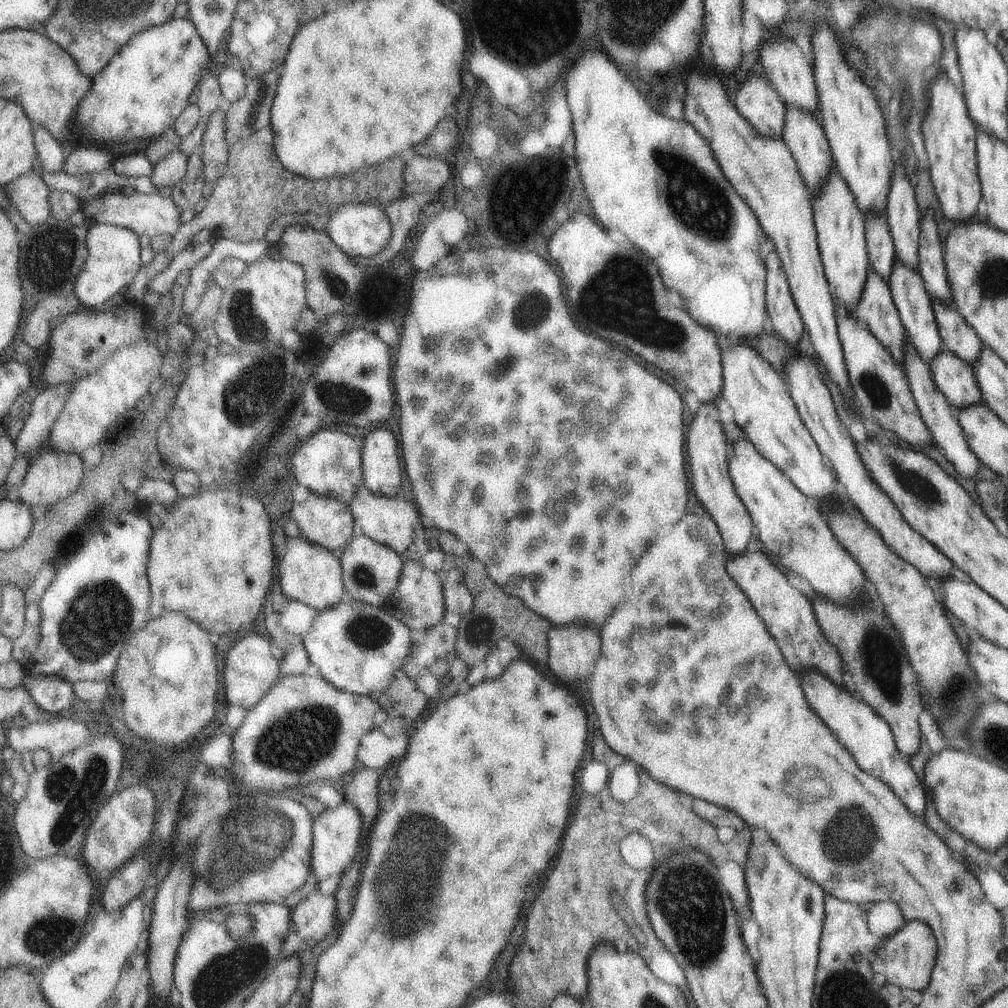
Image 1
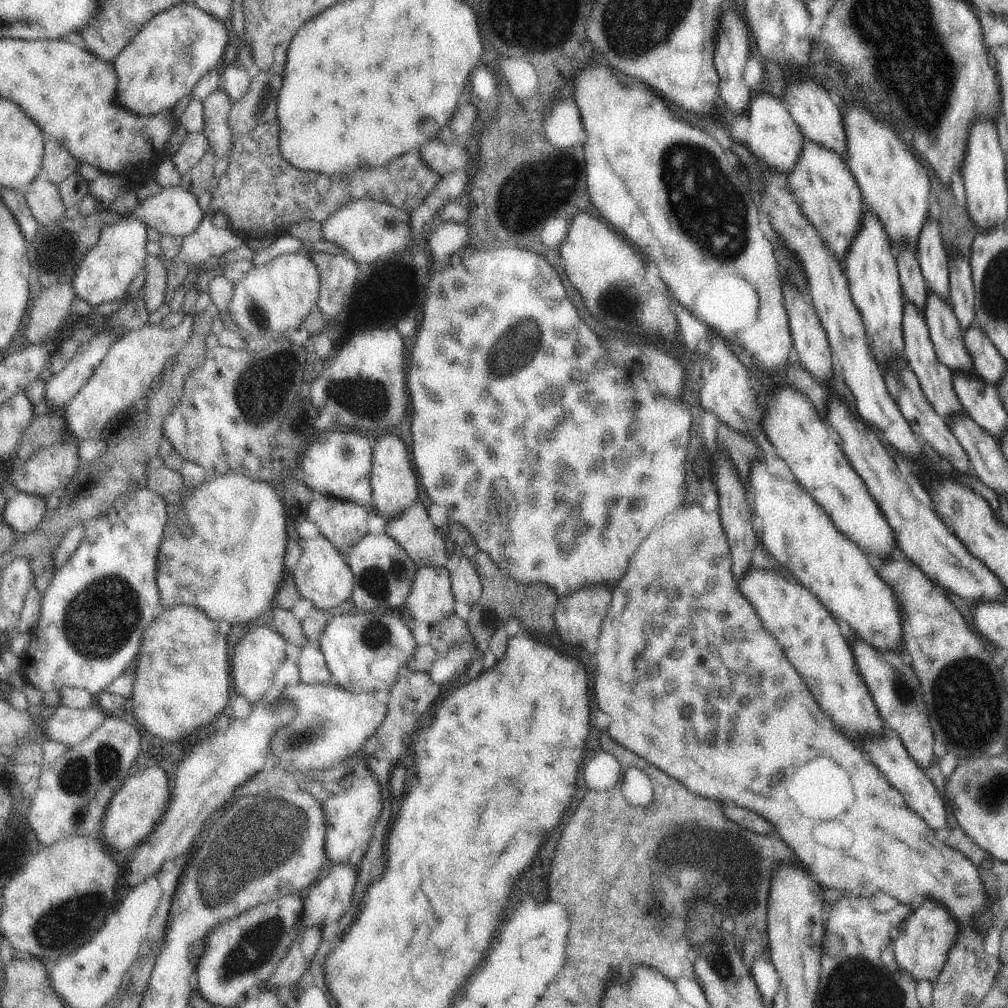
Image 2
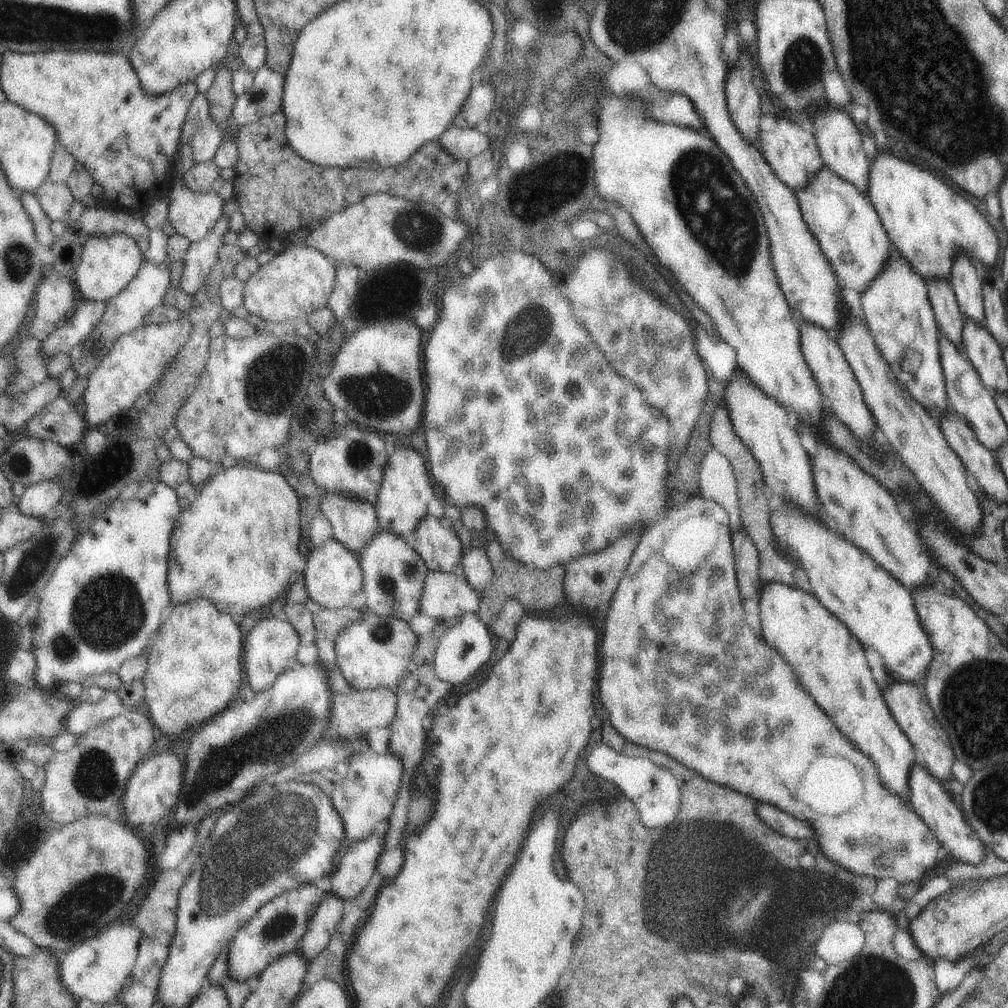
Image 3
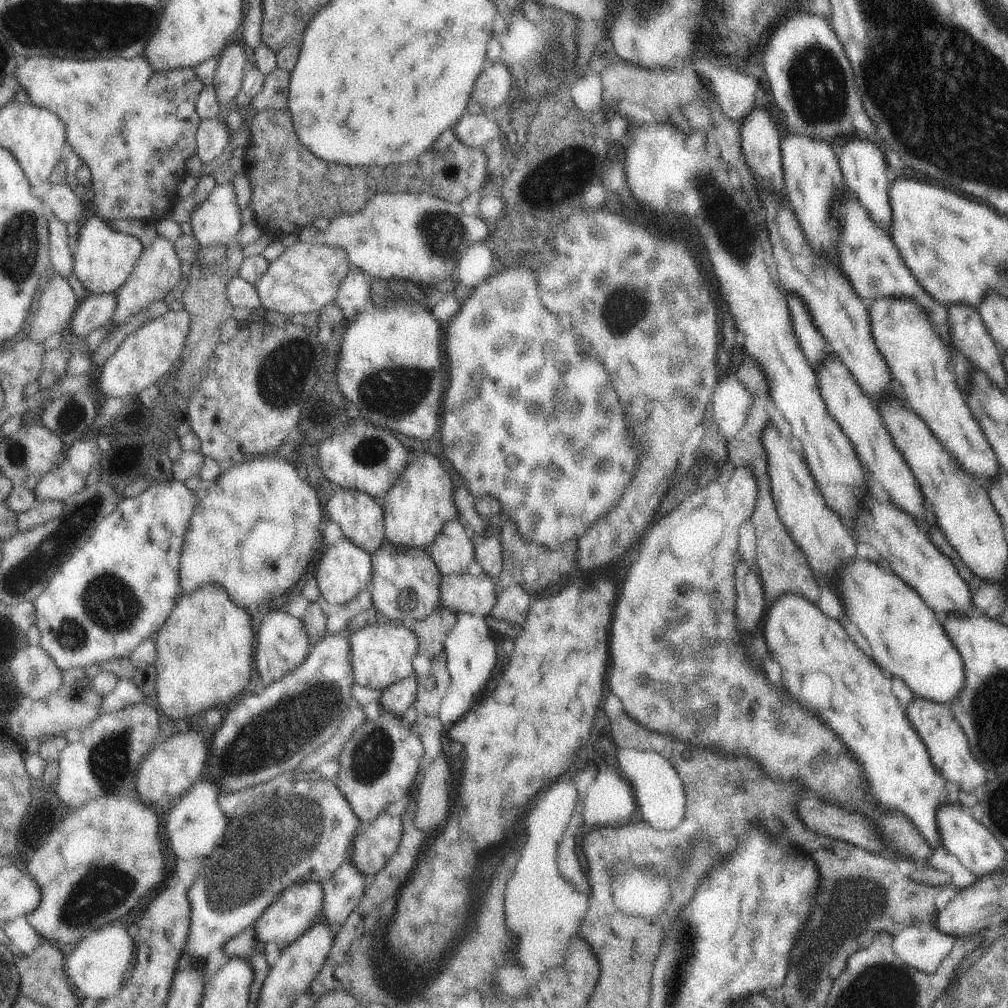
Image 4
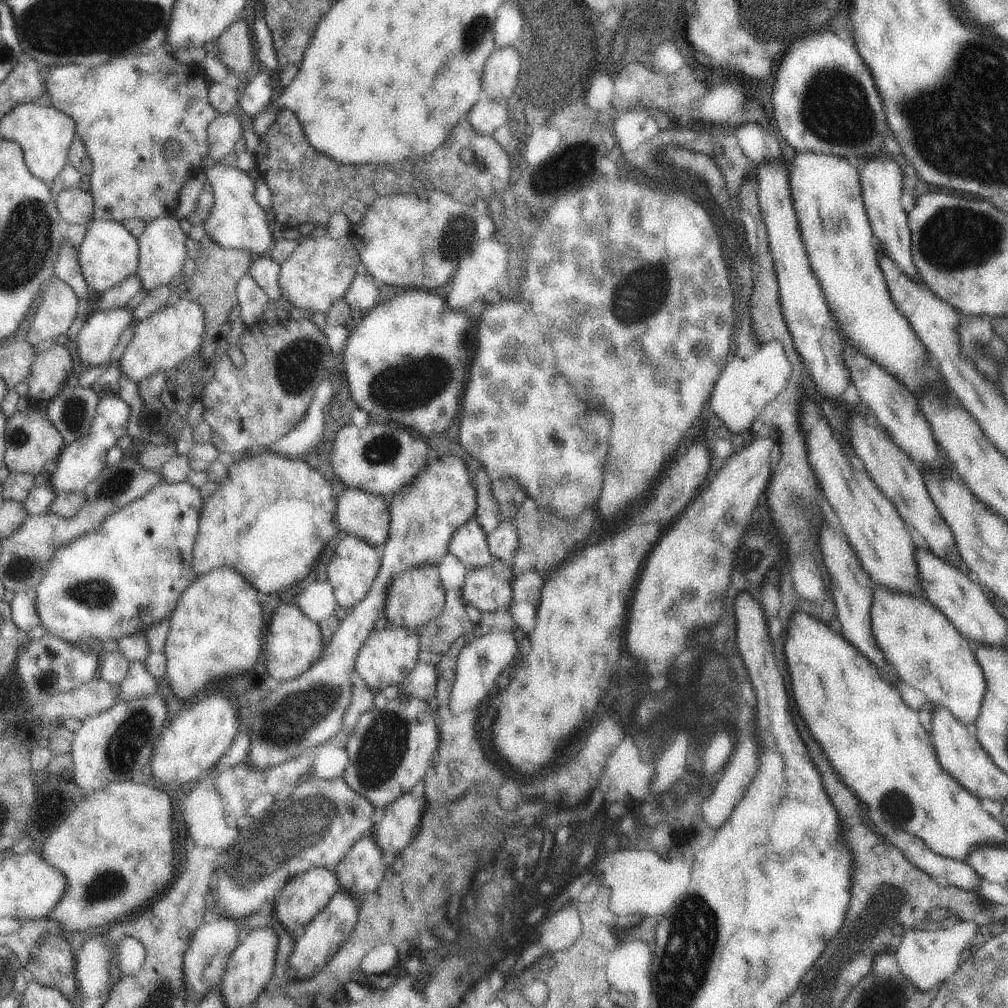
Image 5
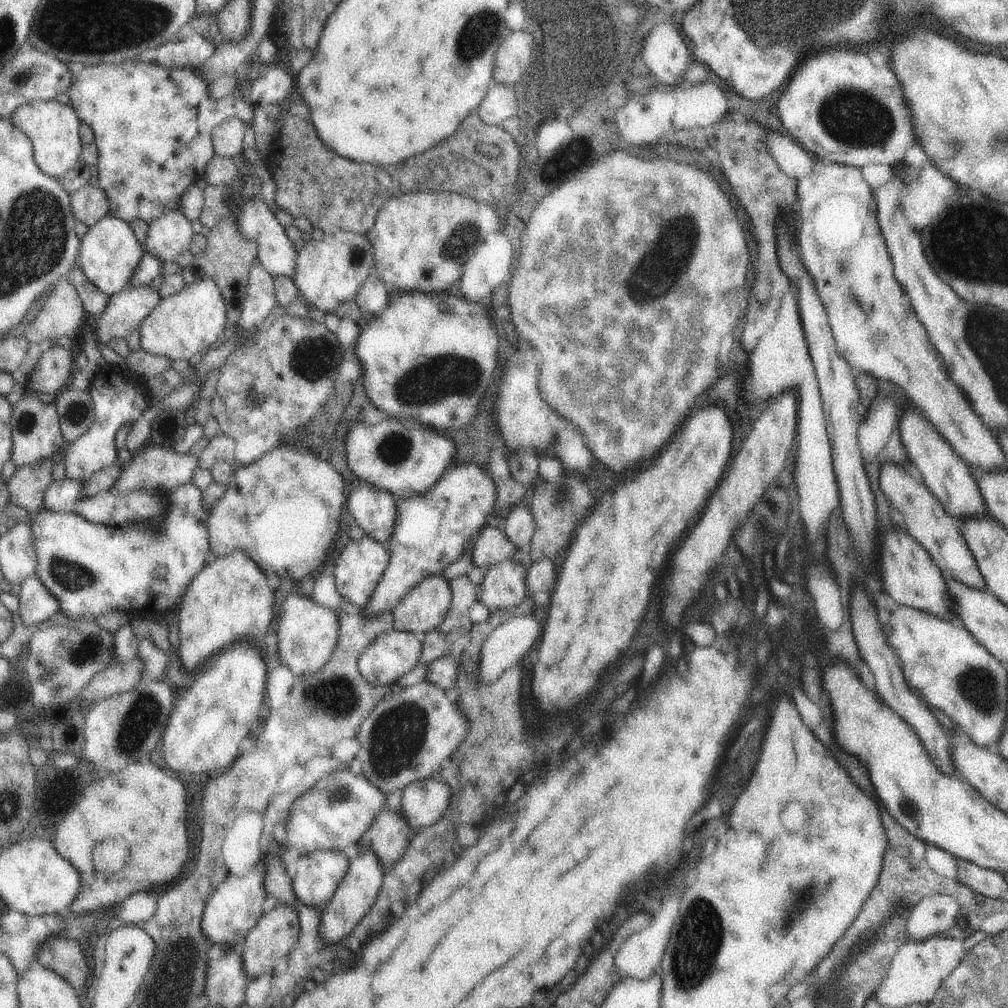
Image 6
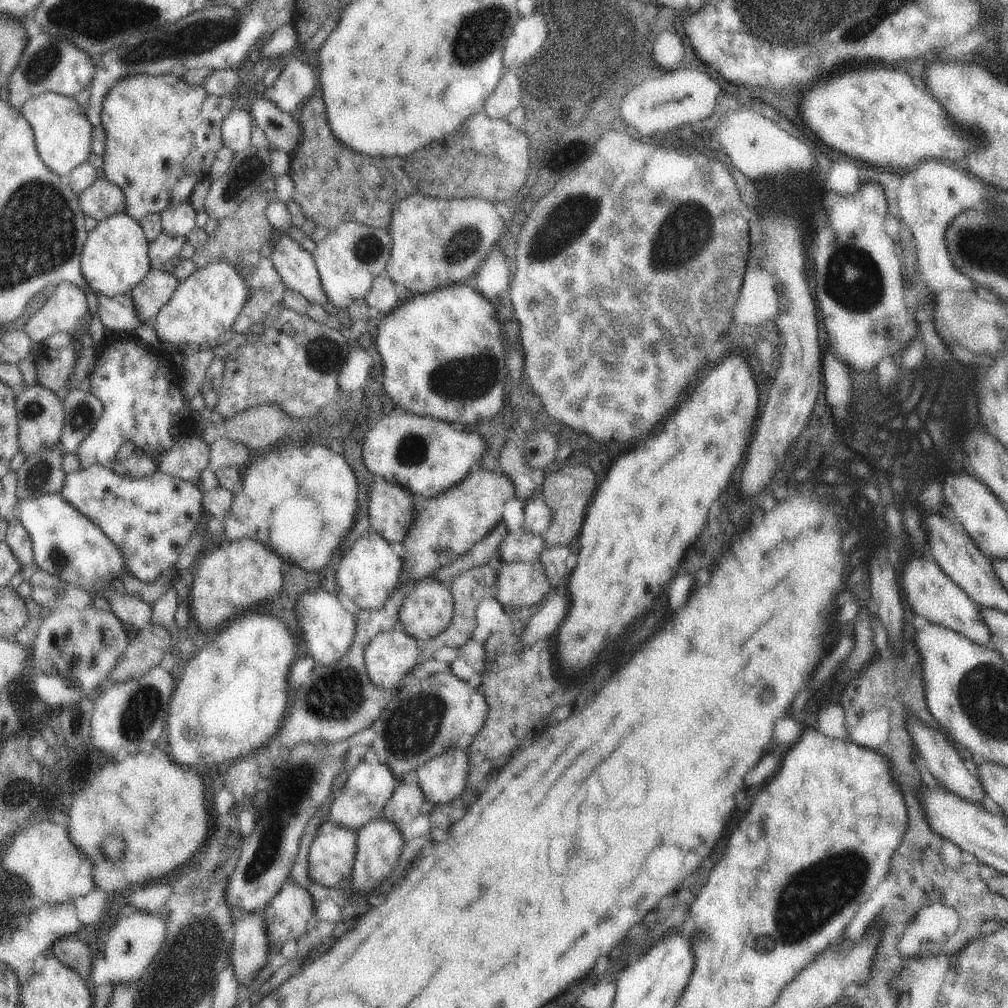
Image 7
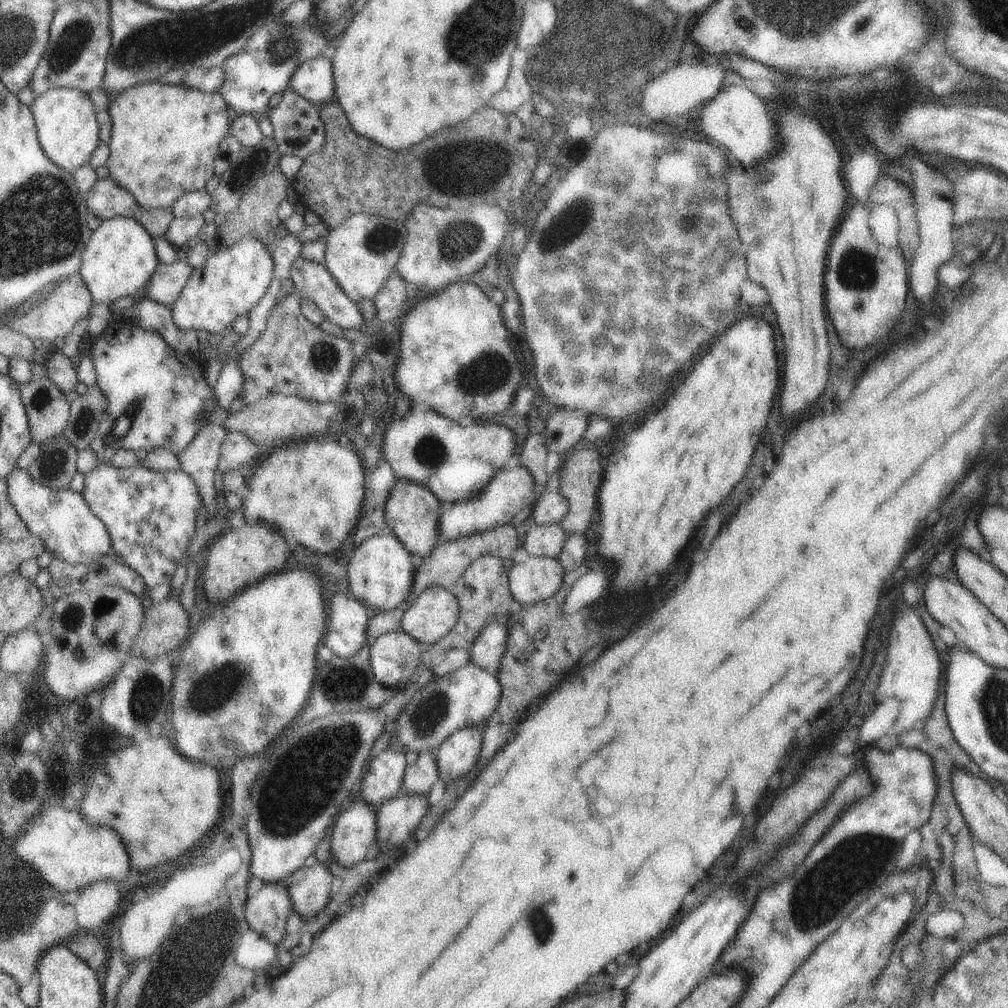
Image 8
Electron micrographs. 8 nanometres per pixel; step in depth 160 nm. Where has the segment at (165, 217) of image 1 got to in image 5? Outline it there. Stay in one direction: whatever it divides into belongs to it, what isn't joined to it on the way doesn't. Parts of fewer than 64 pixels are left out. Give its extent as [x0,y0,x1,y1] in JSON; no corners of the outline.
[205,162,274,257]

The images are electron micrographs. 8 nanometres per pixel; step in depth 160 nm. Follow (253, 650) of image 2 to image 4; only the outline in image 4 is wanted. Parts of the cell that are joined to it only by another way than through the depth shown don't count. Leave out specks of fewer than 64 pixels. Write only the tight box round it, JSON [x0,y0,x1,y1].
[253,609,309,686]

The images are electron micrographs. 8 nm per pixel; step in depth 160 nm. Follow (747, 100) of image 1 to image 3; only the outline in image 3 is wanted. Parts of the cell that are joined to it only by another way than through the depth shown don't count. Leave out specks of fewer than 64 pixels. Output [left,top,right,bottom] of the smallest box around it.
[757,116,824,191]

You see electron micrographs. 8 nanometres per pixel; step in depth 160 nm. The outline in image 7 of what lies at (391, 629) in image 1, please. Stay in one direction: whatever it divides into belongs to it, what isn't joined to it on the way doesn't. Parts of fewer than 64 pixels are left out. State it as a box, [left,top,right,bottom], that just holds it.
[365,629,421,690]

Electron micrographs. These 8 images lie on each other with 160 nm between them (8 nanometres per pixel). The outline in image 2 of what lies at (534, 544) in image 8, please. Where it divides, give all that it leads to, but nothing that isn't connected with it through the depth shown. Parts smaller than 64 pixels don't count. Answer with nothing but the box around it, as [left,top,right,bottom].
[385,501,451,568]

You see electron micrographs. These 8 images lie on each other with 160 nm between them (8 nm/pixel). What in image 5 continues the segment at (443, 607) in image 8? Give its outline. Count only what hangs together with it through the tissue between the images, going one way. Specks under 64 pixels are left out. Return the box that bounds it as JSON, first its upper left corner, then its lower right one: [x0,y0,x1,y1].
[384,565,446,632]

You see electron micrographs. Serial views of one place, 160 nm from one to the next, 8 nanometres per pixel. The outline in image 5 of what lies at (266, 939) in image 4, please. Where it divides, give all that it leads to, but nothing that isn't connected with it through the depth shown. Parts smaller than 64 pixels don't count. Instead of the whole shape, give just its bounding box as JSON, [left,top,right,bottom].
[274,866,339,935]

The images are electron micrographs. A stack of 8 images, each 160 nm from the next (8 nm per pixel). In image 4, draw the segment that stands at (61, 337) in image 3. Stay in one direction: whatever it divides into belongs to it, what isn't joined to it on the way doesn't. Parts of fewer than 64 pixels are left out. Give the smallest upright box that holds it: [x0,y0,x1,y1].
[67,293,116,341]

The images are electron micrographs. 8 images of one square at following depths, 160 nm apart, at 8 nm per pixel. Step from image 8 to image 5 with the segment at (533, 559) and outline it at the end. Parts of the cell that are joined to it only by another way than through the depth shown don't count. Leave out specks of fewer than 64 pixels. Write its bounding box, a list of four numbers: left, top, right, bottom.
[461,559,516,614]

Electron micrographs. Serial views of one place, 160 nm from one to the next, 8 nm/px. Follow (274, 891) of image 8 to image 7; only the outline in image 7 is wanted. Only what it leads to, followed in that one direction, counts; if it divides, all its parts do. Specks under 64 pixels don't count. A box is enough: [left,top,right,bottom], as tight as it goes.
[230,911,270,986]

